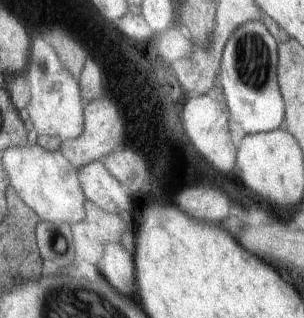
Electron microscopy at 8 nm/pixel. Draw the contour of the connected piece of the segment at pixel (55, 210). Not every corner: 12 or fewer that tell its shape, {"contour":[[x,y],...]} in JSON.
{"contour":[[9,148],[11,186],[51,224],[87,220],[81,172],[59,150]]}

